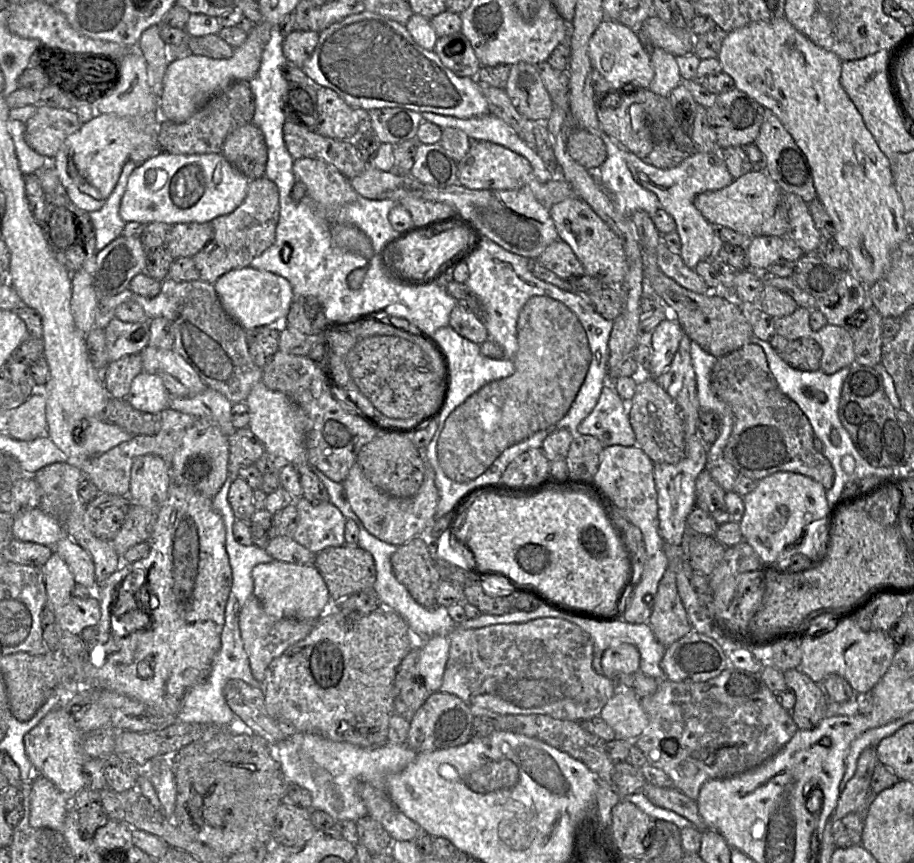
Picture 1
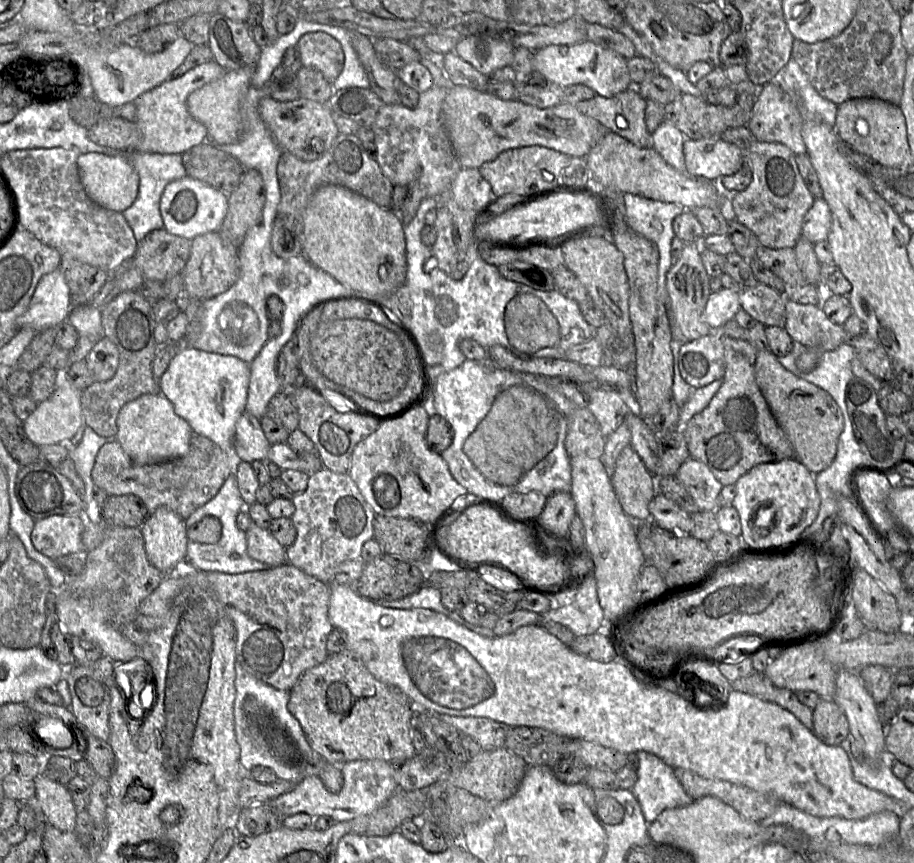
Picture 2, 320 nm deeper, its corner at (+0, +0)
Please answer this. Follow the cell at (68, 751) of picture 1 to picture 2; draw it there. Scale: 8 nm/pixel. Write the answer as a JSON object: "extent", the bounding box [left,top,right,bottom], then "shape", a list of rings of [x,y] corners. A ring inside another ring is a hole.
{"extent":[34,773,78,832],"shape":[[[44,773],[34,778],[35,796],[47,823],[65,832],[74,832],[78,811],[66,785],[51,780]]]}

